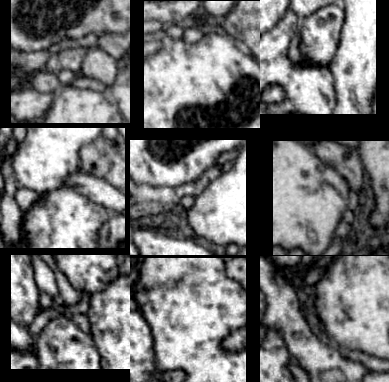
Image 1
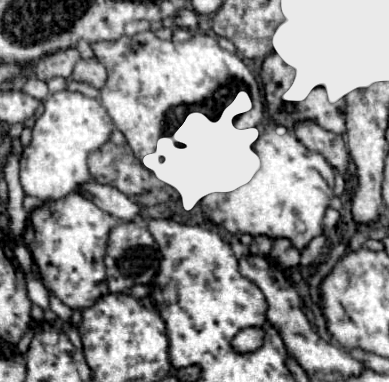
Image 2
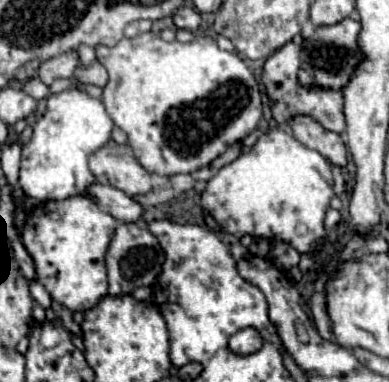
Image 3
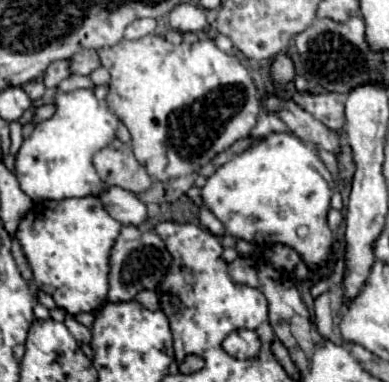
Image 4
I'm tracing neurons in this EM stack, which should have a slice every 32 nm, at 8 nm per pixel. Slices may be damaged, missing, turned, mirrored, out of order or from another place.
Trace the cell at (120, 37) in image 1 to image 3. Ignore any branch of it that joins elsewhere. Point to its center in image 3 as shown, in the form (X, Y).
(183, 104)

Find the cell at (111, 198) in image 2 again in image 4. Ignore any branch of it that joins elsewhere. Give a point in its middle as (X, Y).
(120, 203)

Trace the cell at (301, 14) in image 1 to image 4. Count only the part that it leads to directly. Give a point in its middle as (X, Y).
(341, 7)

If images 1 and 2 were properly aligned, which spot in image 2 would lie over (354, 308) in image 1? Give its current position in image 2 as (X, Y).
(354, 307)

